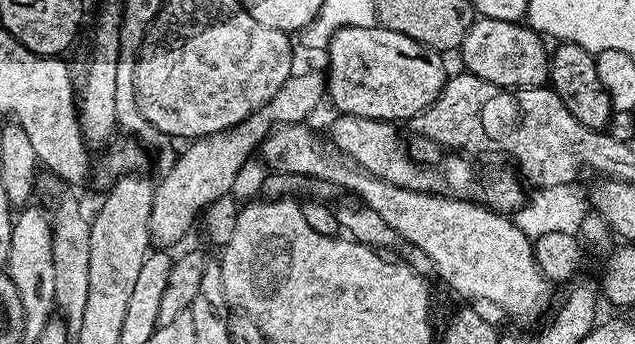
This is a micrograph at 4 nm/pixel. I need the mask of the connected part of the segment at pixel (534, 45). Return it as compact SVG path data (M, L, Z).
M477 16L476 22L466 31L458 56L467 72L478 75L503 89L539 89L549 84L548 67L550 49L545 38L535 29L518 21L503 21Z

